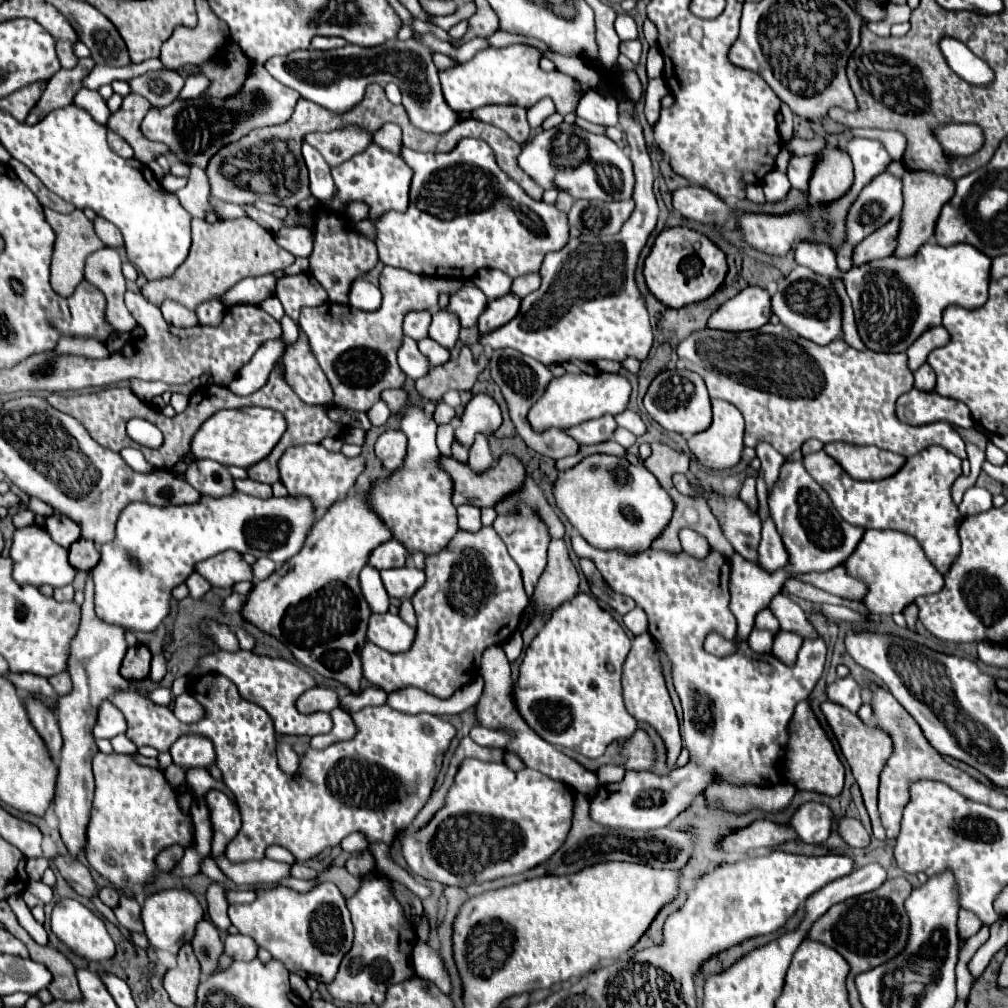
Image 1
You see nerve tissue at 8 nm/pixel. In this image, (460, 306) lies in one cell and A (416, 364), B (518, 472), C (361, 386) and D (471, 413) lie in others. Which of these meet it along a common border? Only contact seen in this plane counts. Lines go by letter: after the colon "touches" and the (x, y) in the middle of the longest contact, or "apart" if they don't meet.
A: apart
B: apart
C: touches (458, 289)
D: apart

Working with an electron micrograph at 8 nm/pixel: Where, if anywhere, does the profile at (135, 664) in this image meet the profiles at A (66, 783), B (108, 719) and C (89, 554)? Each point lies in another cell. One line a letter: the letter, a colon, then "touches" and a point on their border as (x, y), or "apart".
A: touches (120, 667)
B: apart
C: apart

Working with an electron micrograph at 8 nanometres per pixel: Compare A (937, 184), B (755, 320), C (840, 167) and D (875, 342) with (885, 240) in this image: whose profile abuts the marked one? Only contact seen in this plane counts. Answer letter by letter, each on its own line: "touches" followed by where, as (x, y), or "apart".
A: touches (897, 234)
B: apart
C: apart
D: touches (872, 261)

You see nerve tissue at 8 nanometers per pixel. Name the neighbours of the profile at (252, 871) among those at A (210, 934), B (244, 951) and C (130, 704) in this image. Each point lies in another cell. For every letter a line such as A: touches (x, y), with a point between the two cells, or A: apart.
A: apart
B: apart
C: touches (242, 861)

